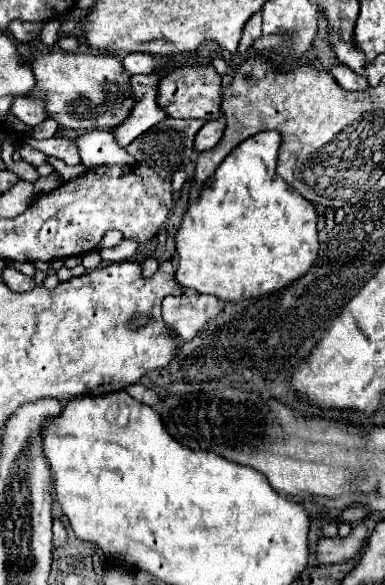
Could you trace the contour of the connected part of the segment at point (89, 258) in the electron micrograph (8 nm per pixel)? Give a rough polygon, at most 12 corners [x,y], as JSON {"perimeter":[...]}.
{"perimeter":[[97,250],[82,256],[82,265],[87,270],[99,267],[102,258]]}

